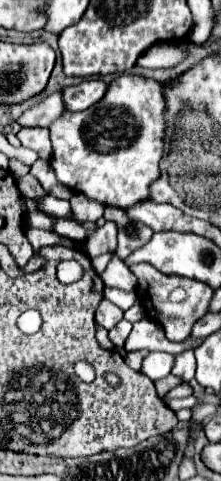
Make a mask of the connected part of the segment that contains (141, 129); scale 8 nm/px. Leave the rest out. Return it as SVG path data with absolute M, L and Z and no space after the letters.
M120 74L116 80L108 84L106 96L96 102L94 106L82 112L64 112L56 122L52 122L50 138L52 138L52 168L56 178L72 188L74 192L82 192L100 204L114 206L114 208L130 208L136 202L148 200L150 184L160 176L158 162L162 158L162 136L164 136L164 98L162 98L162 84L150 78Z

